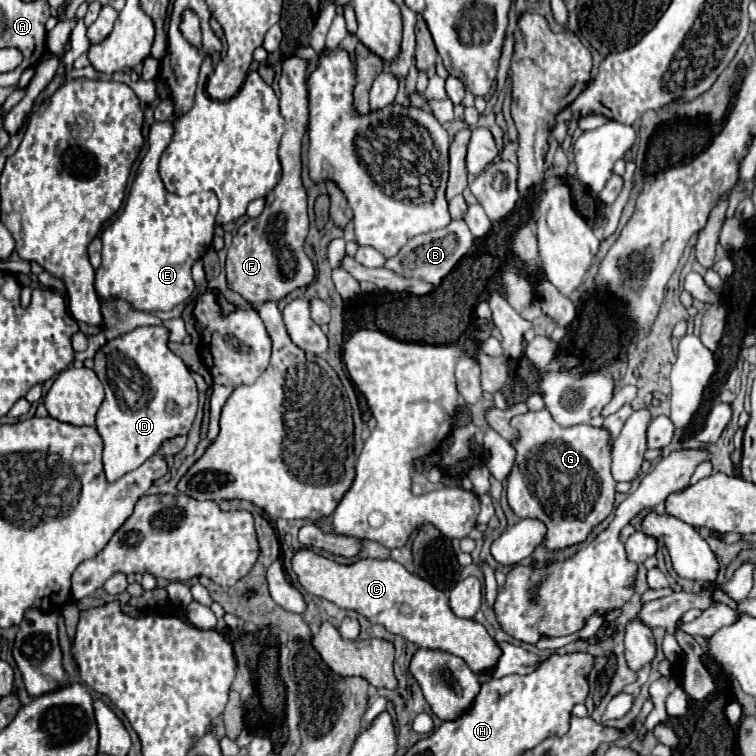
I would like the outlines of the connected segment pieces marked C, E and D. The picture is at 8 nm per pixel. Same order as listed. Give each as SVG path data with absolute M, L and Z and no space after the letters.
M301 548L291 564L299 576L301 586L309 594L331 600L341 608L357 610L359 614L367 616L371 624L383 624L389 632L401 634L409 642L415 642L419 648L445 650L455 654L463 658L475 674L491 672L499 662L501 648L479 622L457 618L449 608L445 592L437 590L415 574L409 574L395 560L367 558L347 566L323 558L309 548Z
M155 122L149 130L149 152L139 164L135 182L131 186L129 198L121 210L121 214L111 222L111 226L101 234L103 250L101 250L101 266L97 268L95 276L95 290L97 296L107 298L123 298L127 300L133 310L141 312L155 312L155 310L173 310L177 304L187 300L195 284L191 280L191 266L209 250L213 240L215 228L215 214L219 208L219 200L215 192L197 192L187 198L177 194L169 194L159 176L159 158L167 148L173 136L173 126L169 122Z
M165 326L135 328L113 338L95 354L95 372L105 382L105 400L97 412L97 432L103 438L103 470L109 482L119 480L127 472L149 460L163 442L175 436L187 436L197 413L197 386L189 368L169 350L169 330Z

